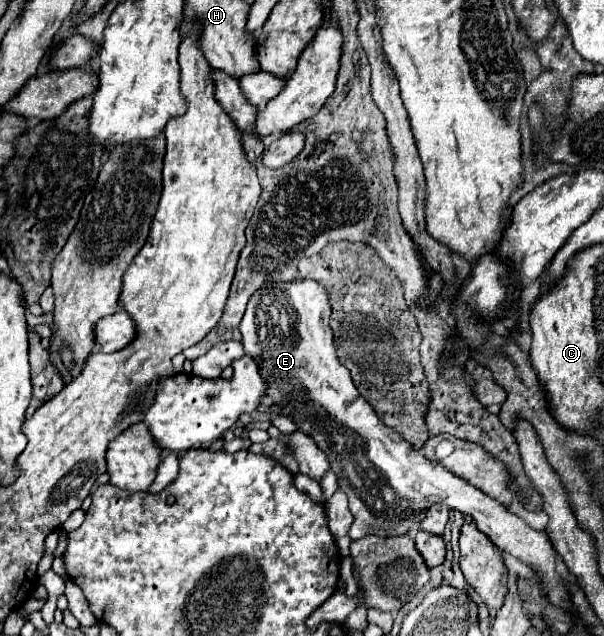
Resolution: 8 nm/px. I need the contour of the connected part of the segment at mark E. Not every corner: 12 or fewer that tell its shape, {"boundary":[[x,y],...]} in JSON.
{"boundary":[[267,282],[239,330],[279,412],[327,454],[349,536],[431,504],[571,600],[555,550],[377,418],[335,356],[327,292]]}

